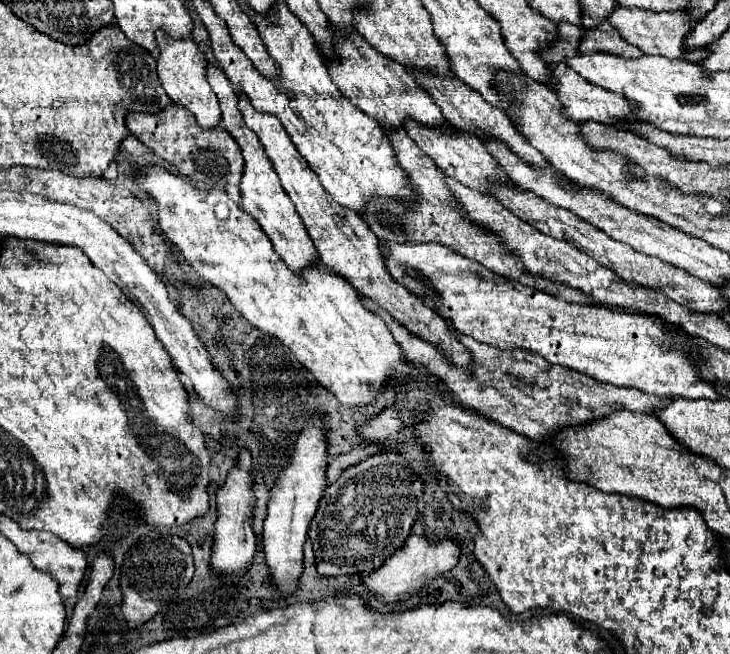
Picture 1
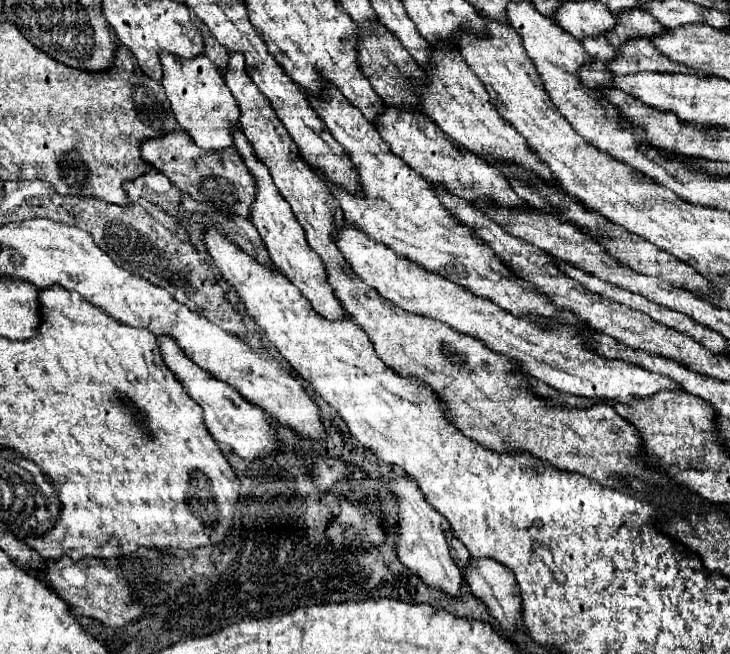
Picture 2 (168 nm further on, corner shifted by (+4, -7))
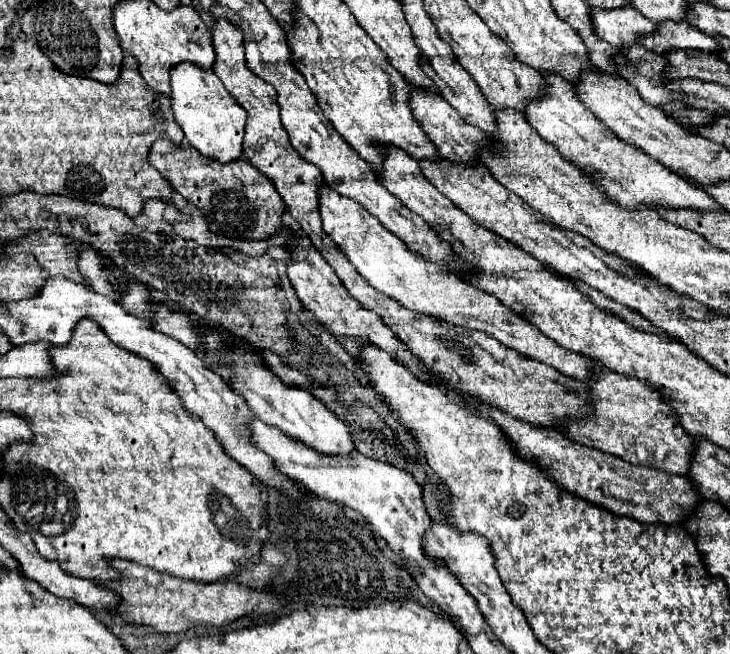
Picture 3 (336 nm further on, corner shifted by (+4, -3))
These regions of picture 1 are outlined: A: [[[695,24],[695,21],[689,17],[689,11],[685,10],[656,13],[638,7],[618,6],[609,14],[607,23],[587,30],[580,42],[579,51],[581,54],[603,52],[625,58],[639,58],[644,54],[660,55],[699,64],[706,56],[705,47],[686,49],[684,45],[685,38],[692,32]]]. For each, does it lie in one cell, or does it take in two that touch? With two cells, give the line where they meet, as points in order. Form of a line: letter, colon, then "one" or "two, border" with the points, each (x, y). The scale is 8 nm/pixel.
A: two, border (607, 23), (626, 41), (645, 53)

